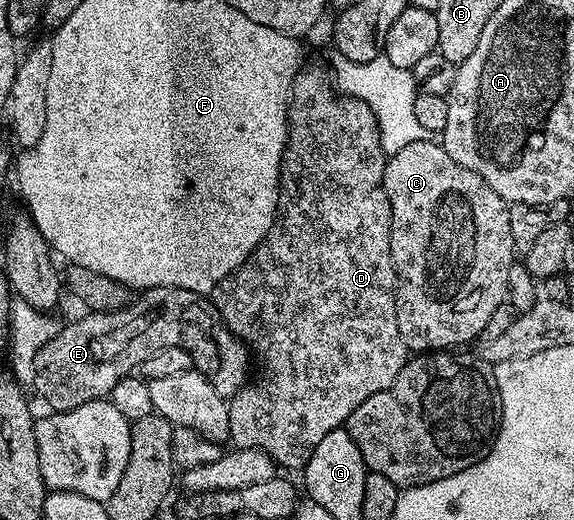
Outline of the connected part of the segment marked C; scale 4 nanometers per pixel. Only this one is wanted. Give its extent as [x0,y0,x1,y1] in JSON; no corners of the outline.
[383,140,515,351]

